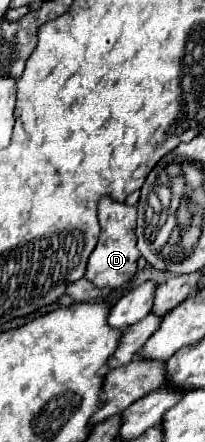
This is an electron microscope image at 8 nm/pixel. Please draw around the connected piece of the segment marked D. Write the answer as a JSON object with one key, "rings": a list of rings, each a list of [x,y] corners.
{"rings":[[[105,196],[99,202],[99,226],[101,226],[101,236],[95,246],[95,250],[89,256],[87,264],[87,280],[97,284],[99,288],[109,286],[109,288],[119,288],[121,284],[129,282],[133,274],[137,272],[137,260],[139,260],[139,250],[137,250],[137,238],[135,238],[135,216],[137,208],[127,206],[123,202],[115,202],[109,196]]]}

